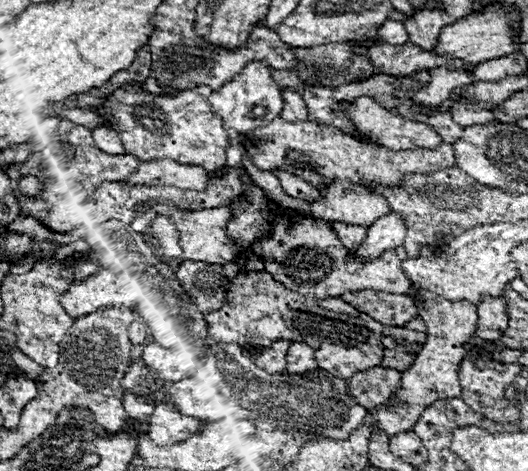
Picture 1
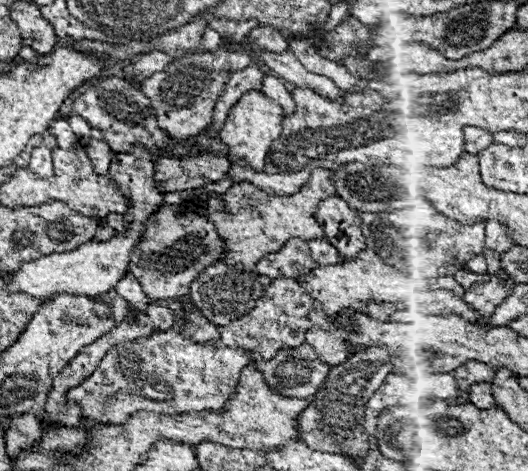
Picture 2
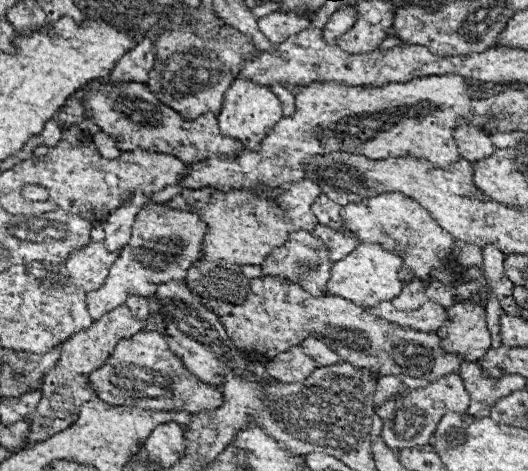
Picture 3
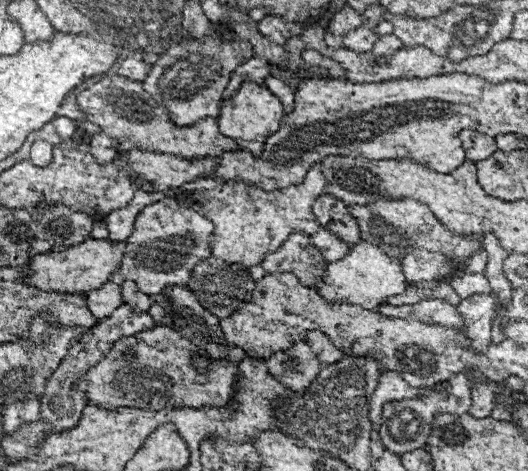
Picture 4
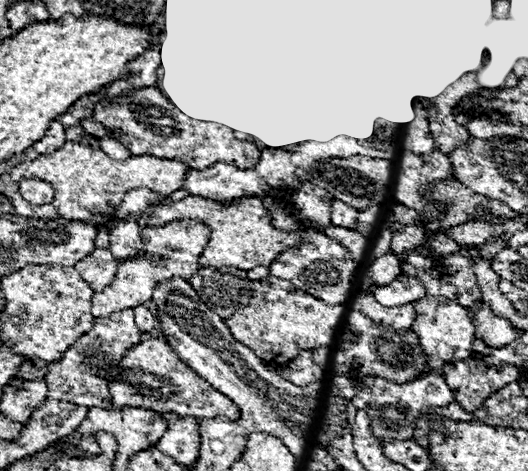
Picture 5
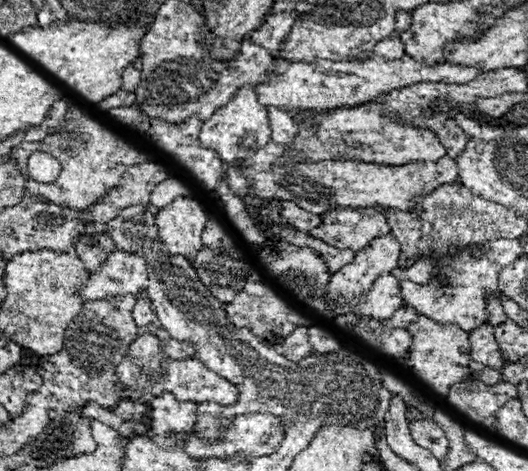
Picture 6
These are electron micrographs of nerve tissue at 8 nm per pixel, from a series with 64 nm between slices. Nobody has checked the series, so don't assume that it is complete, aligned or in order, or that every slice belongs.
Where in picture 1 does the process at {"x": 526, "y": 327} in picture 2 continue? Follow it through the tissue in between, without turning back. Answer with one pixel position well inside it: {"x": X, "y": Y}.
{"x": 493, "y": 313}

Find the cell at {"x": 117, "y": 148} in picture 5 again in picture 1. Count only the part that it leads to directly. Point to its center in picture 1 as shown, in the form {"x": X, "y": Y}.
{"x": 110, "y": 143}

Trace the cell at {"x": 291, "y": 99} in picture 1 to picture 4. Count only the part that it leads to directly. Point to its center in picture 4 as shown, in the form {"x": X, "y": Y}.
{"x": 273, "y": 83}

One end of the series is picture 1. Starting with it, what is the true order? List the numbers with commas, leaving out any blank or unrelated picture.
1, 6, 5, 3, 4, 2

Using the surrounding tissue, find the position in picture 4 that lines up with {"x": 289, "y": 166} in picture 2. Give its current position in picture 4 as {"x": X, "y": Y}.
{"x": 289, "y": 160}

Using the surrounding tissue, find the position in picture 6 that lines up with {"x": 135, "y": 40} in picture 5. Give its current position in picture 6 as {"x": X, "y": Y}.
{"x": 117, "y": 52}

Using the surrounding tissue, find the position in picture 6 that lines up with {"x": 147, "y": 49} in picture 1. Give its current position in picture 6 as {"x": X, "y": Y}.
{"x": 138, "y": 71}

